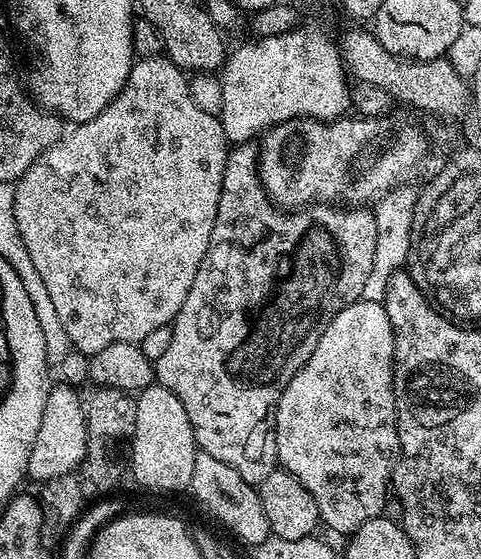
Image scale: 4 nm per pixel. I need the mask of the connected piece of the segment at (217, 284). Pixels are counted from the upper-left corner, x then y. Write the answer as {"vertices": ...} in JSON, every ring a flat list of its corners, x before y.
{"vertices":[[256,142,238,143,225,156,223,185,219,193,219,209,215,217,215,225,211,229,211,241,199,265,199,273,195,273,195,281,191,281,191,293,187,293,187,301,183,301,183,309,179,309,176,319,171,324,173,329,171,345,167,345,167,349,163,349,163,353,155,361,155,379,160,386,171,389,171,393,175,393,179,401,183,401,183,409,187,409,187,421,191,421,191,429,198,448,204,454,215,457,215,461,223,461,223,465,231,465,231,469,235,469,235,473,239,473,243,481,260,485,271,472,278,470,275,413,279,405,279,397,283,397,283,389,287,389,291,377,299,373,307,357,315,353,315,345,319,345,319,337,323,337,323,329,327,329,330,321,343,308,361,299,363,285,367,285,367,277,373,268,377,232,376,214,372,210,365,210,369,209,361,205,350,209,345,205,330,205,325,201,318,202,316,205,305,205,300,209,282,209,273,202,269,192,261,183,259,147]]}

